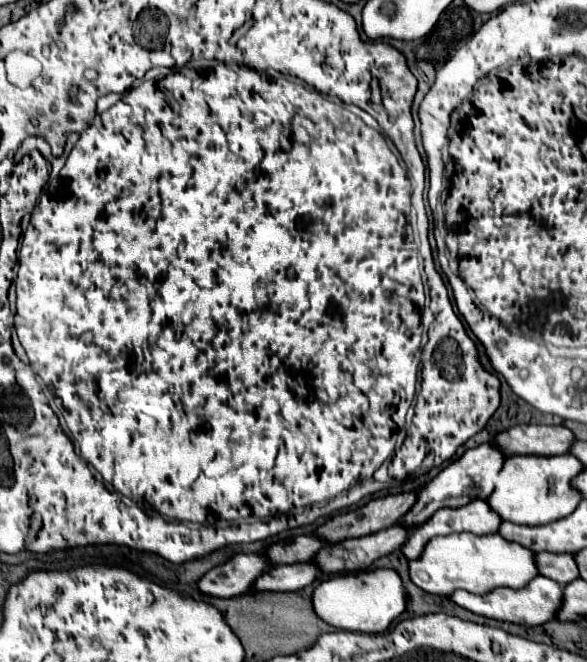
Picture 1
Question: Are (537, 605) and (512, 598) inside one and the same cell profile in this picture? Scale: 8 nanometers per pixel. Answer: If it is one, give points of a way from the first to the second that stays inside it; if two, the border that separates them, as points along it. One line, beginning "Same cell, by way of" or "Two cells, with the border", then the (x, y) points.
Same cell, by way of (525, 603)

